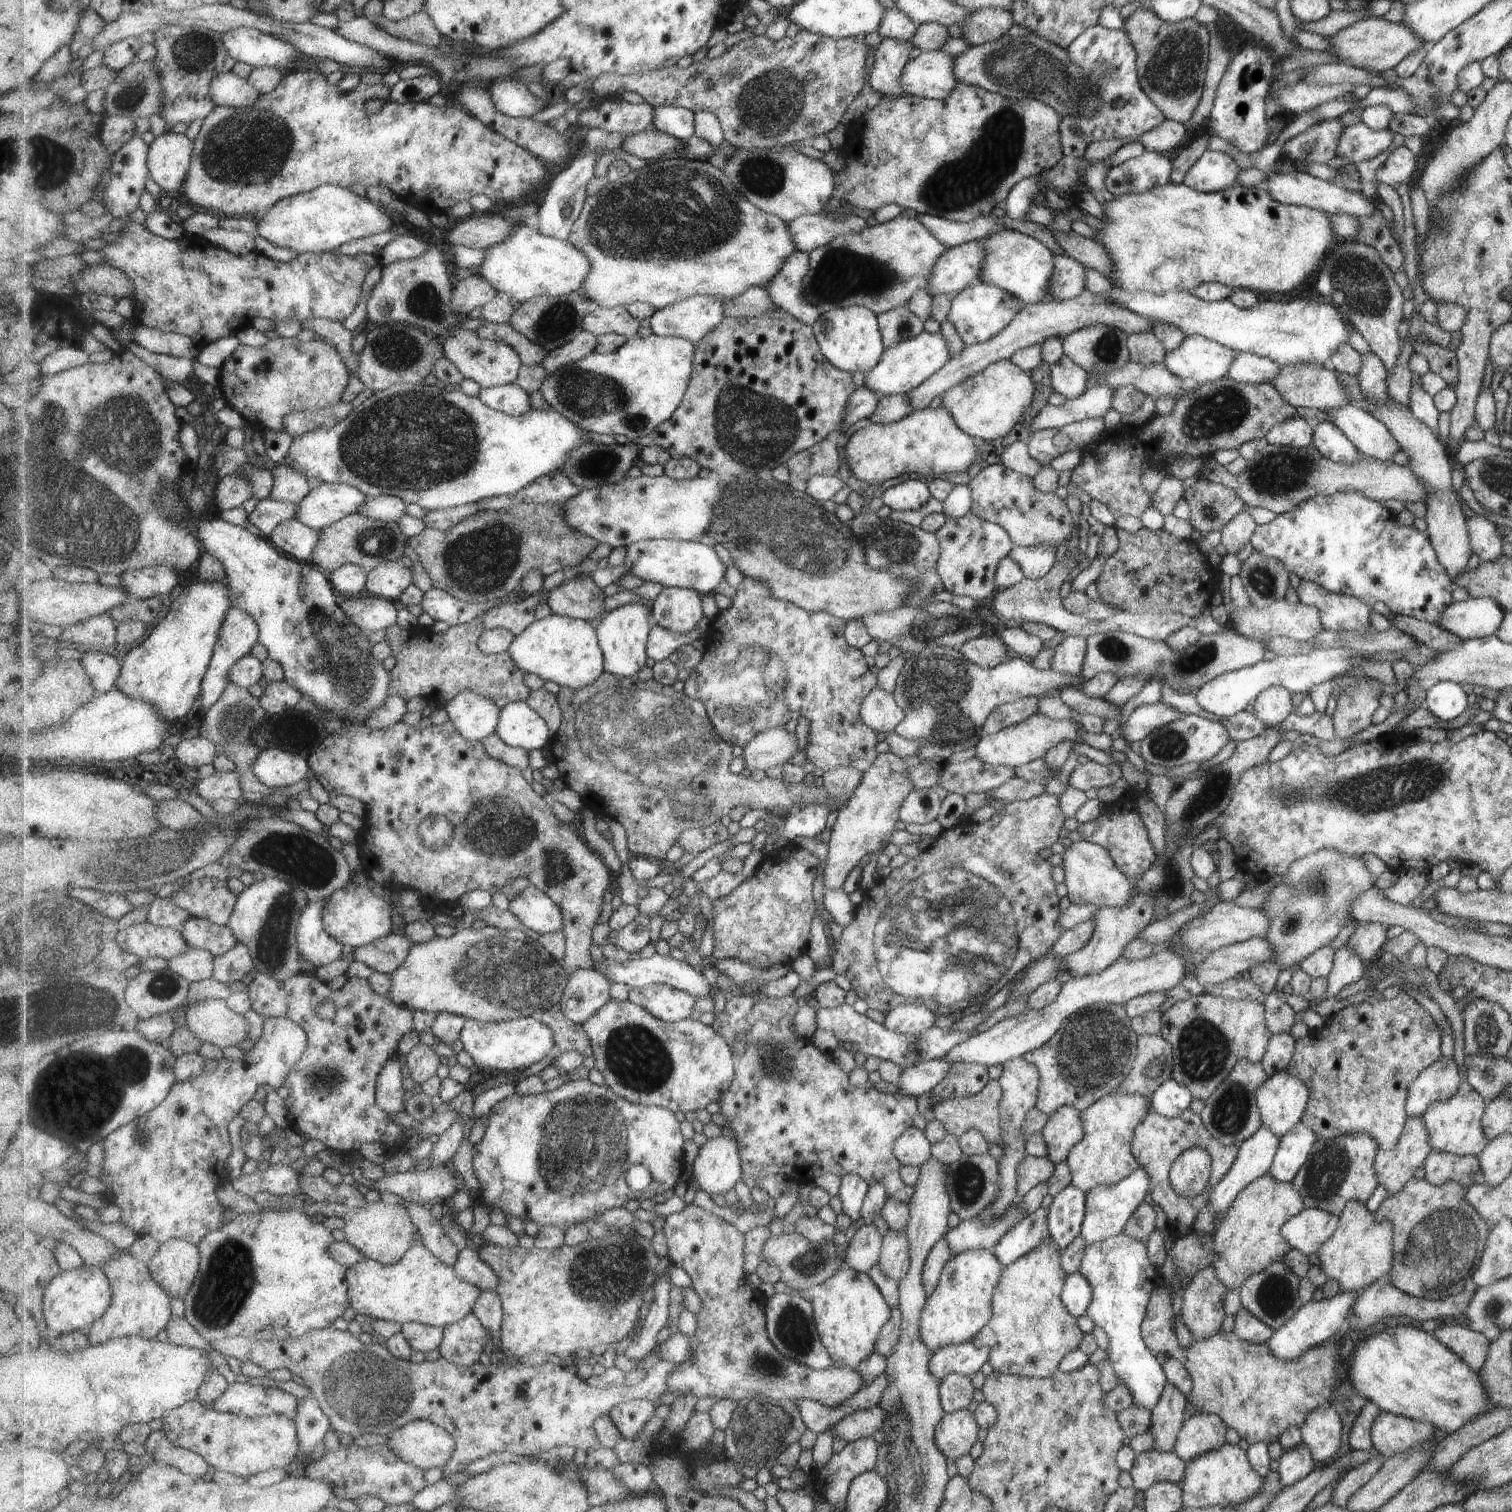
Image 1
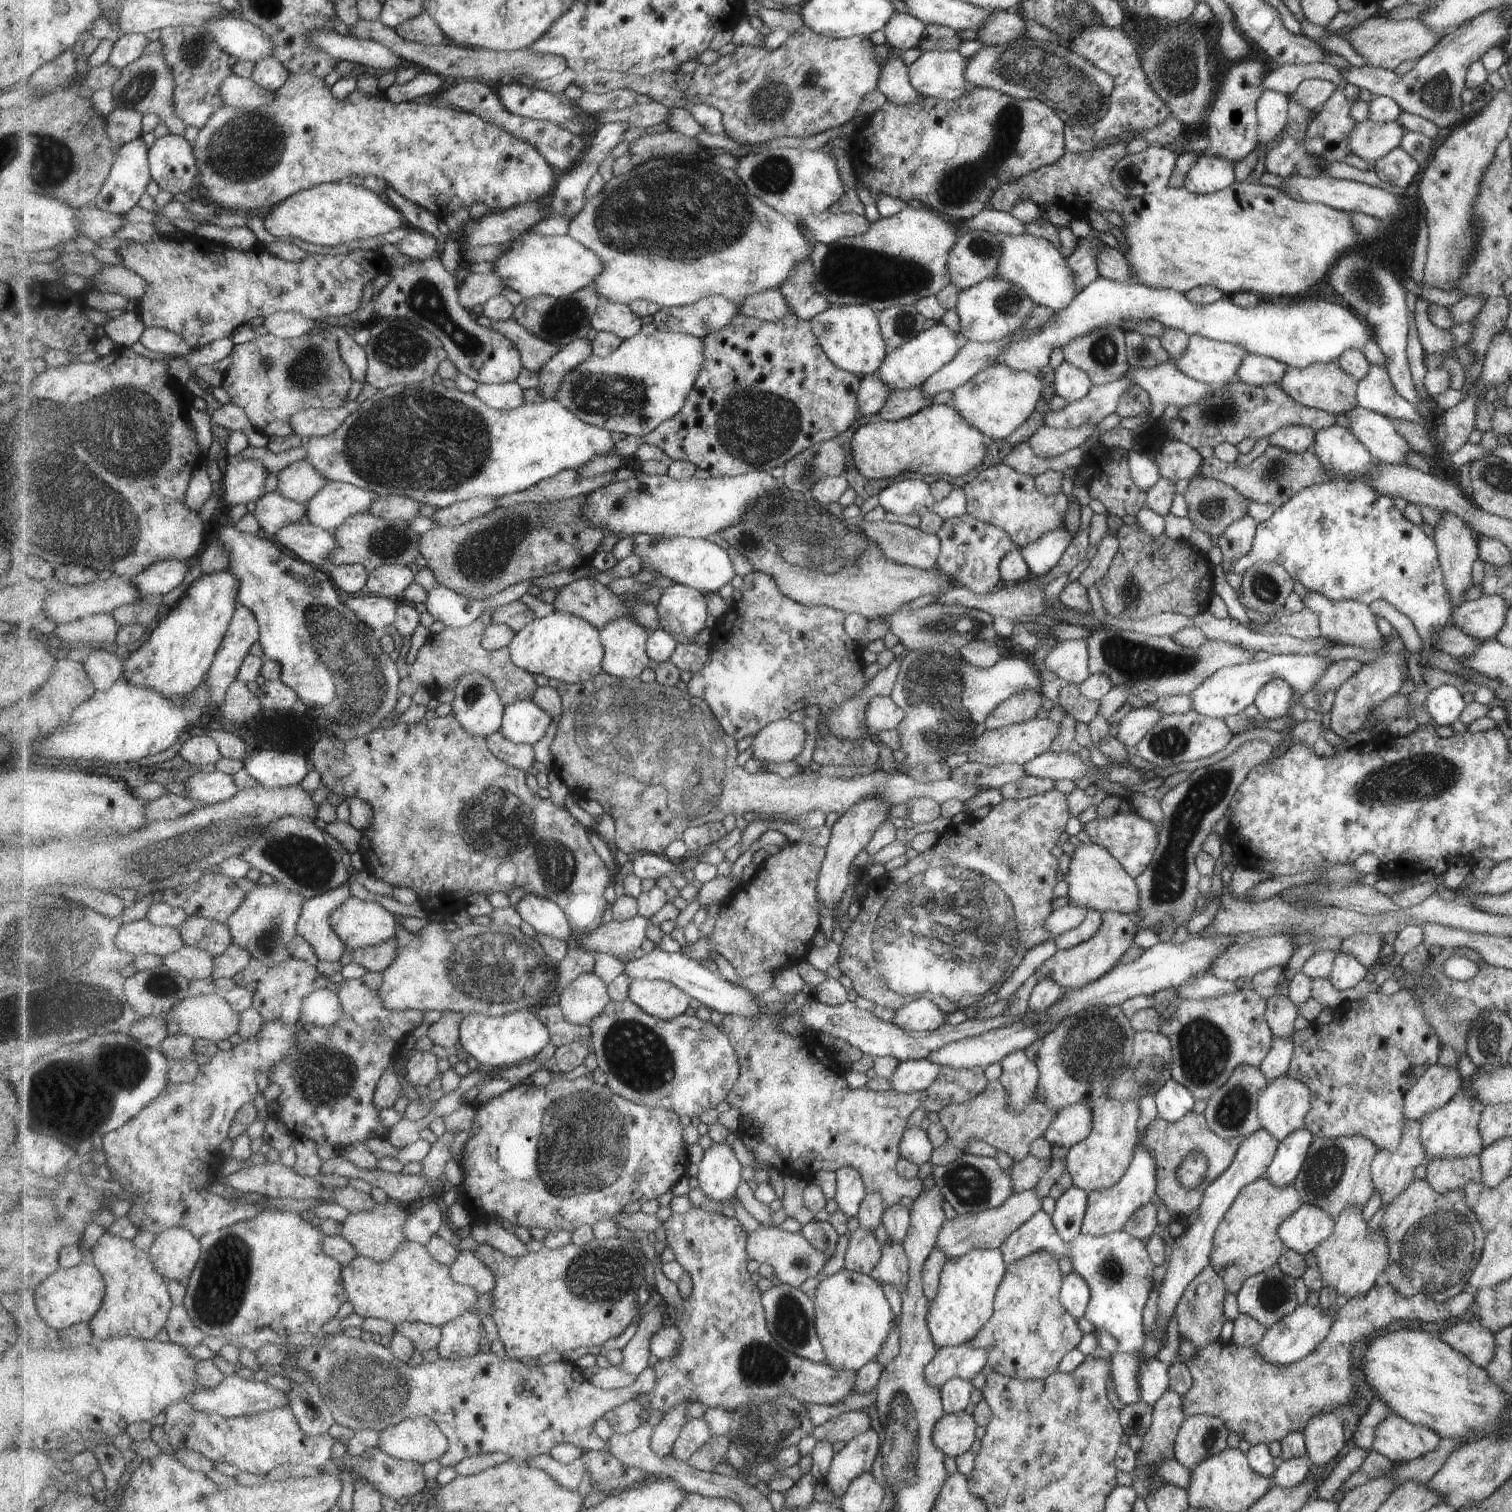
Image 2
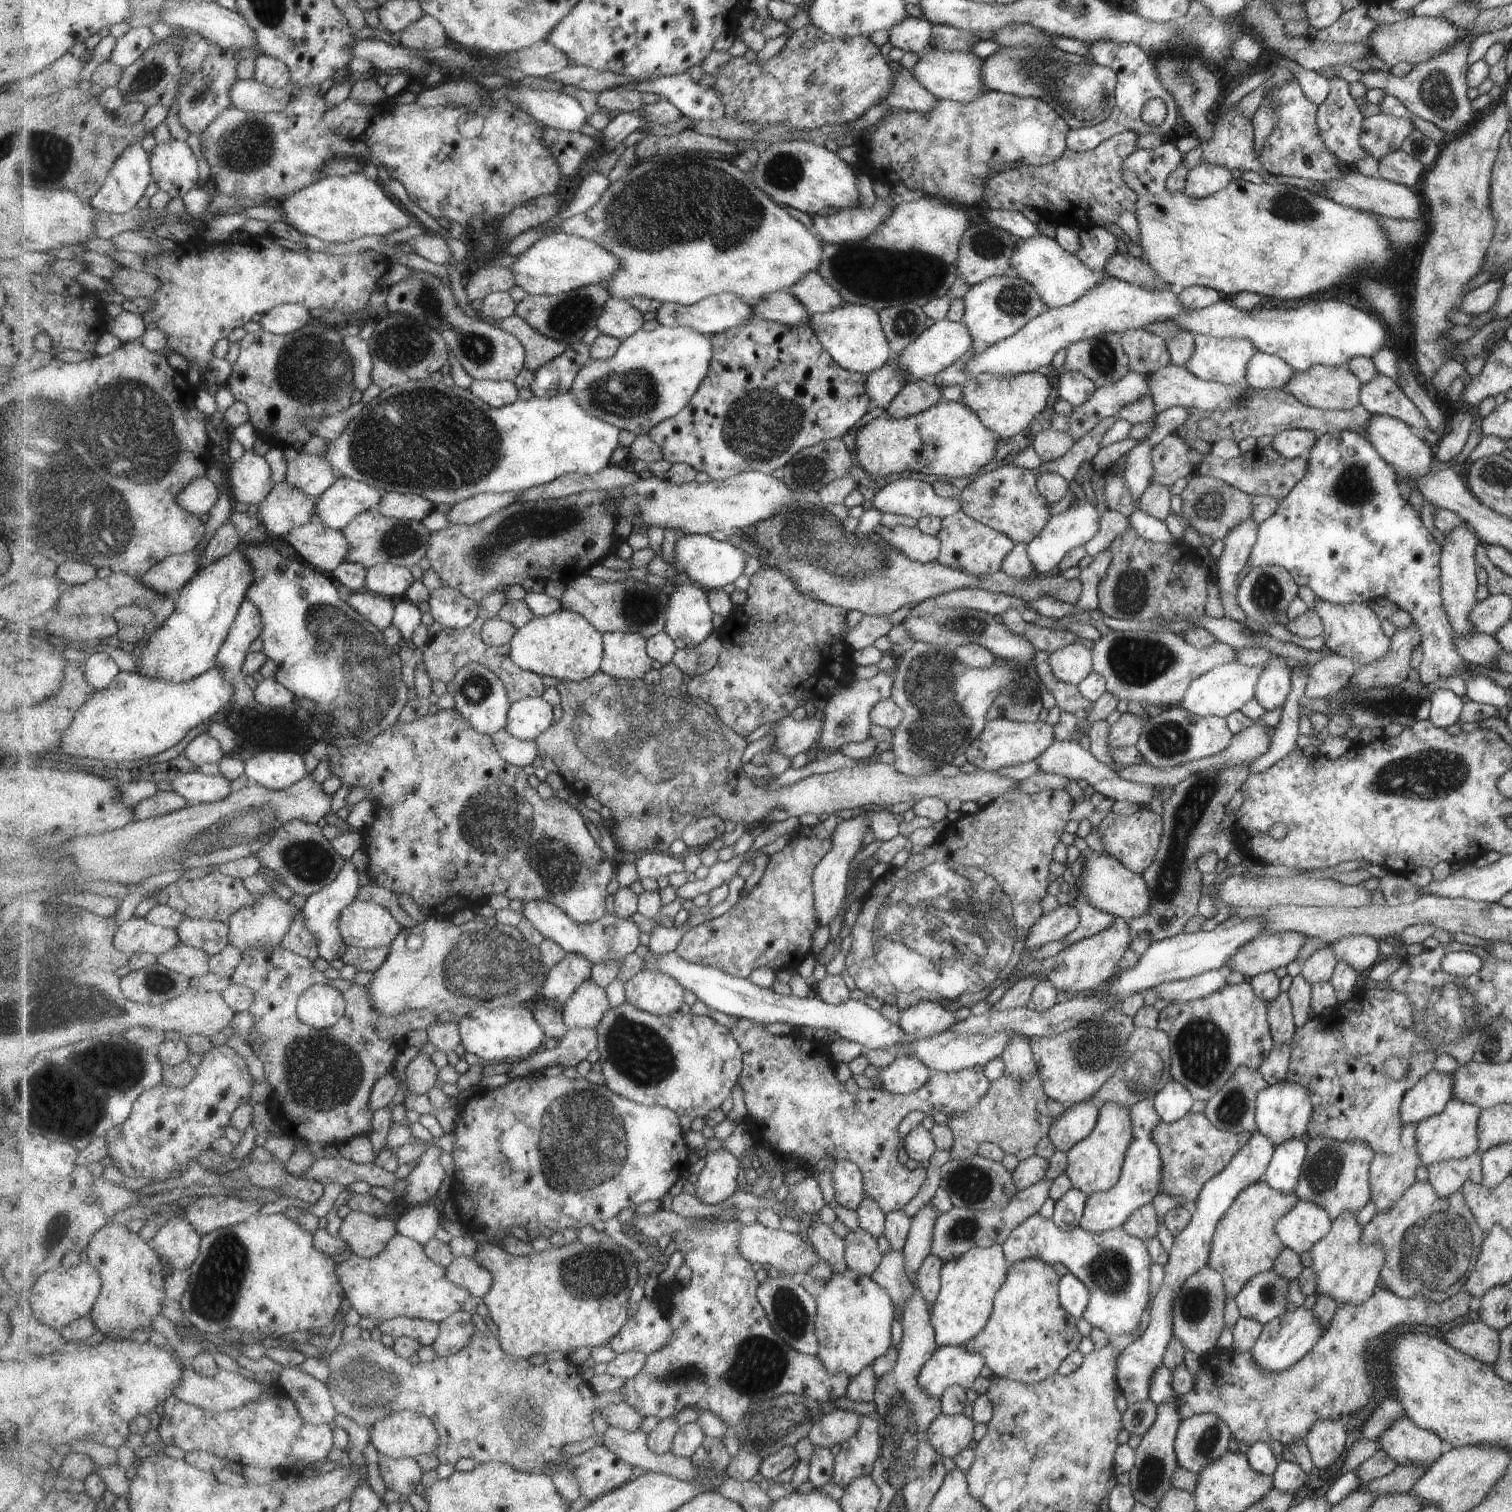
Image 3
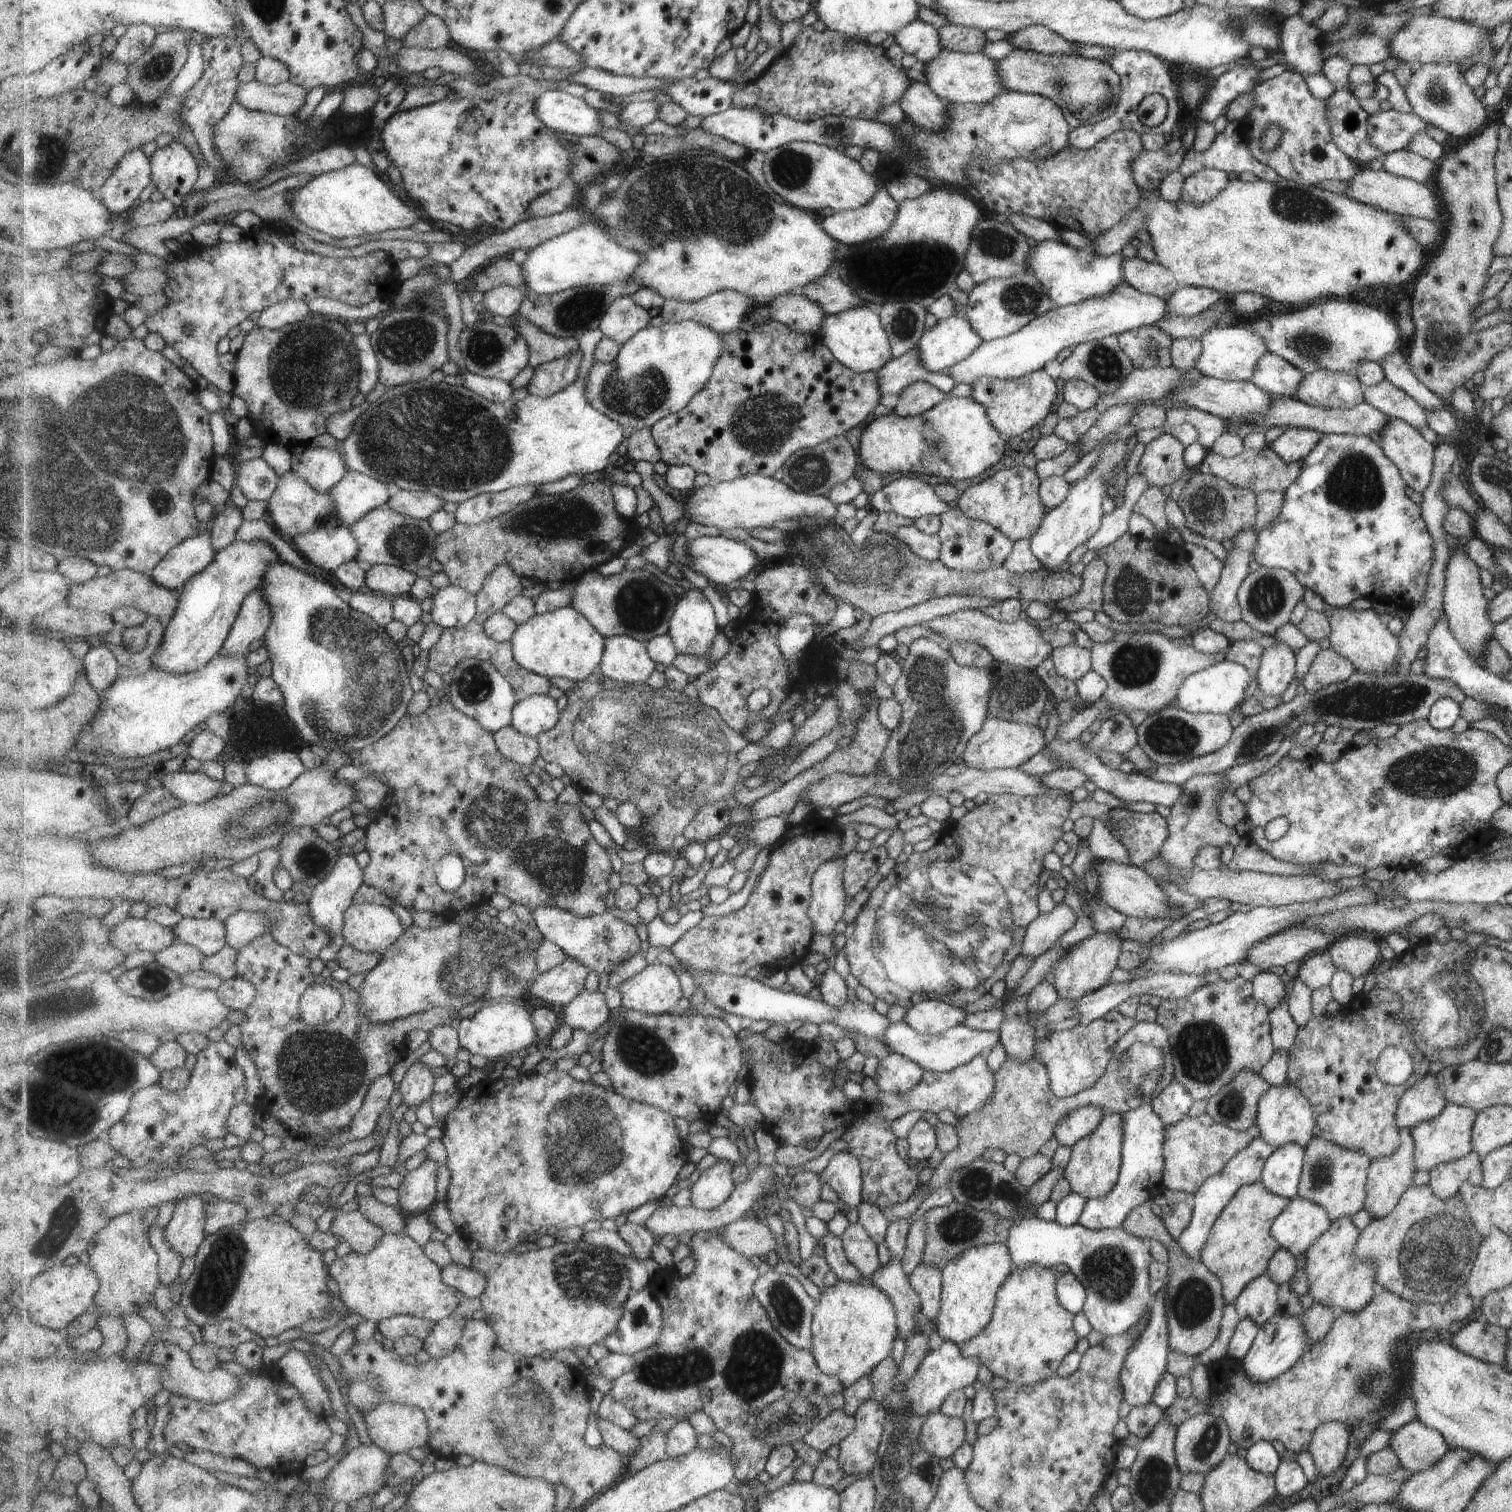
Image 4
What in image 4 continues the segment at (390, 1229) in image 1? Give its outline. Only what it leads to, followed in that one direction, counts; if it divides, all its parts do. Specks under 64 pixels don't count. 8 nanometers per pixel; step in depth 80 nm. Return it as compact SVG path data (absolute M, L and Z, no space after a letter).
M359 1209L344 1214L338 1213L329 1230L361 1254L373 1251L387 1234L385 1228L375 1224Z

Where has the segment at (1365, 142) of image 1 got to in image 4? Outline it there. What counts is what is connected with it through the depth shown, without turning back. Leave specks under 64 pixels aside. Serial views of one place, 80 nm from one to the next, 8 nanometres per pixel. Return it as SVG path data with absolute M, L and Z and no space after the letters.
M1392 109L1377 111L1366 120L1366 135L1372 144L1384 155L1405 149L1415 133L1424 133L1426 121L1416 114L1398 113Z

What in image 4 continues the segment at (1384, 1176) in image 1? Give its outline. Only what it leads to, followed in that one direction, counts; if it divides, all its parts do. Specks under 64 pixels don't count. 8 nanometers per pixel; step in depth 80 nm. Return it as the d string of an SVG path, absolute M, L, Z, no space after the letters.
M1410 1128L1399 1129L1399 1132L1403 1133L1403 1144L1393 1154L1370 1160L1365 1186L1366 1200L1364 1201L1364 1209L1371 1218L1378 1219L1393 1211L1403 1192L1412 1184L1411 1180L1413 1180L1416 1168L1414 1164L1414 1139L1411 1136Z

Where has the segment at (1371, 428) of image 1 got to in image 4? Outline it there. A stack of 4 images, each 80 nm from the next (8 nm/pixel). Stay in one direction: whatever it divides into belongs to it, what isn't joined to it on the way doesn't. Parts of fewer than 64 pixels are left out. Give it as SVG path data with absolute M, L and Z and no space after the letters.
M1390 418L1380 430L1378 434L1381 438L1378 444L1382 447L1387 460L1399 469L1402 475L1402 480L1405 485L1415 492L1423 492L1426 490L1430 482L1430 474L1434 468L1434 447L1425 441L1418 429L1414 429L1410 424L1403 422L1401 419Z

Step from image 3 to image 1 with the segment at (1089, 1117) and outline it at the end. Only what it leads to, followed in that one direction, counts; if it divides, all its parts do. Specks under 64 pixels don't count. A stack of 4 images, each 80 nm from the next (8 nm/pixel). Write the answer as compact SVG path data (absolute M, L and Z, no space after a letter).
M1070 1106L1059 1107L1049 1115L1040 1133L1047 1146L1046 1157L1057 1166L1083 1138L1081 1112Z

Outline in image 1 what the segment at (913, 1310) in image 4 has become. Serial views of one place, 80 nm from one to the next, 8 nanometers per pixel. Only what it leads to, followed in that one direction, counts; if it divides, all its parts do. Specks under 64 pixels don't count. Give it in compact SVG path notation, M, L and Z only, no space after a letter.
M888 1229L880 1242L880 1253L877 1262L881 1272L898 1281L905 1276L909 1266L906 1232Z

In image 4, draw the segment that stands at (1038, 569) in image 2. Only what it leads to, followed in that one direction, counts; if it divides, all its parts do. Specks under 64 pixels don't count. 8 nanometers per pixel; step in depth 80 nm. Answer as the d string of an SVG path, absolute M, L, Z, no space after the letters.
M1116 441L1101 449L1095 465L1086 478L1079 479L1075 484L1069 484L1065 498L1044 516L1038 531L1029 539L1030 551L1035 558L1038 558L1038 563L1042 568L1050 571L1061 568L1066 556L1097 532L1103 514L1100 502L1104 496L1109 495L1108 480L1117 470L1117 466L1125 465L1128 458L1125 444L1125 441Z

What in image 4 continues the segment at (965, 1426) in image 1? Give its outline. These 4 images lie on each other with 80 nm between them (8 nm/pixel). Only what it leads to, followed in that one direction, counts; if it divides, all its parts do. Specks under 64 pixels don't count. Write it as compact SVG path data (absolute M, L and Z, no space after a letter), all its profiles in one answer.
M938 1410L925 1416L919 1434L921 1446L937 1458L951 1458L963 1442L963 1419L945 1416Z

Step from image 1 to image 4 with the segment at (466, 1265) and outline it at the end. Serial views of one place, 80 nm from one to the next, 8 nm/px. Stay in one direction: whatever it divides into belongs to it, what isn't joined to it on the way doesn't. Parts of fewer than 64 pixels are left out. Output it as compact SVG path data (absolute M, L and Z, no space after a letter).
M451 1263L442 1269L442 1279L451 1286L458 1288L465 1296L475 1302L482 1296L488 1285L485 1273L459 1263Z

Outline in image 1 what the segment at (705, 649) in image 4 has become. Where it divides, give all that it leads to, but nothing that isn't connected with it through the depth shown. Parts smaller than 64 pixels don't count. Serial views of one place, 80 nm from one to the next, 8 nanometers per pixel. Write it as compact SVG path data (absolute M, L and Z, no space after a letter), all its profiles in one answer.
M664 587L652 604L653 621L666 629L688 633L703 618L702 597L695 589Z

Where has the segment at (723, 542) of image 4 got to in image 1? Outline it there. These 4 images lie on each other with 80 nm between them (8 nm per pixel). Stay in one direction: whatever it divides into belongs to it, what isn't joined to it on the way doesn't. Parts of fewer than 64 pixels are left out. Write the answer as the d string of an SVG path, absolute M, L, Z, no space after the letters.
M641 539L628 546L625 557L628 572L643 581L657 582L664 587L679 587L695 589L703 595L715 593L717 584L726 578L727 566L723 564L721 556L715 552L712 545L701 540L680 541L669 539Z

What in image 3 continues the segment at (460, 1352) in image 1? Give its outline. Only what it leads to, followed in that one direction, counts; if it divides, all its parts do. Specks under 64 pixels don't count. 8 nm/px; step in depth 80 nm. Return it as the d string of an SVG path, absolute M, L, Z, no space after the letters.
M457 1311L440 1322L440 1335L433 1344L436 1356L450 1357L463 1350L475 1334L473 1316L466 1311Z

